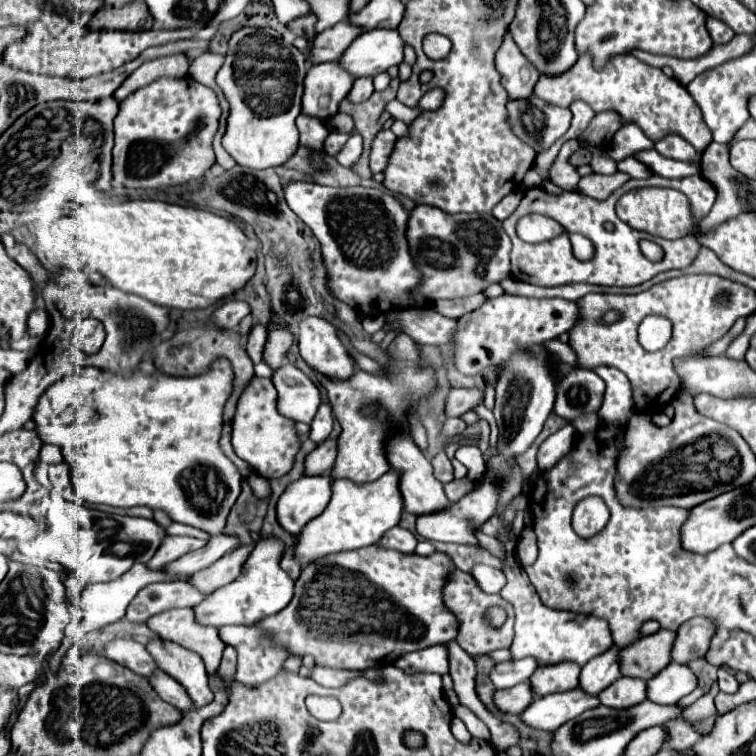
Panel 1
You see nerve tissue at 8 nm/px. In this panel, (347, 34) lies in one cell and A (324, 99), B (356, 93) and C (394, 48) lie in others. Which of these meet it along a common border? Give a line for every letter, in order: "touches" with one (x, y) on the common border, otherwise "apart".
A: touches (323, 62)
B: apart
C: touches (347, 47)

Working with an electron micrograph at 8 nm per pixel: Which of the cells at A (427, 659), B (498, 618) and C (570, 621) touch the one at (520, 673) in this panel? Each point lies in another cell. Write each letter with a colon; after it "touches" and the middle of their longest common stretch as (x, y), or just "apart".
A: apart
B: apart
C: touches (525, 658)

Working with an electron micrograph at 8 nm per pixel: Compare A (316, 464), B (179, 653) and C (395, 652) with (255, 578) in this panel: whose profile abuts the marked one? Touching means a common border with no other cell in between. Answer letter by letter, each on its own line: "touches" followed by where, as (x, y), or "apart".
A: apart
B: apart
C: touches (282, 609)

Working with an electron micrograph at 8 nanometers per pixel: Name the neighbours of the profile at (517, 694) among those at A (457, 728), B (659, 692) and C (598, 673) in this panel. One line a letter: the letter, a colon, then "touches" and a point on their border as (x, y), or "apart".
A: apart
B: apart
C: apart

